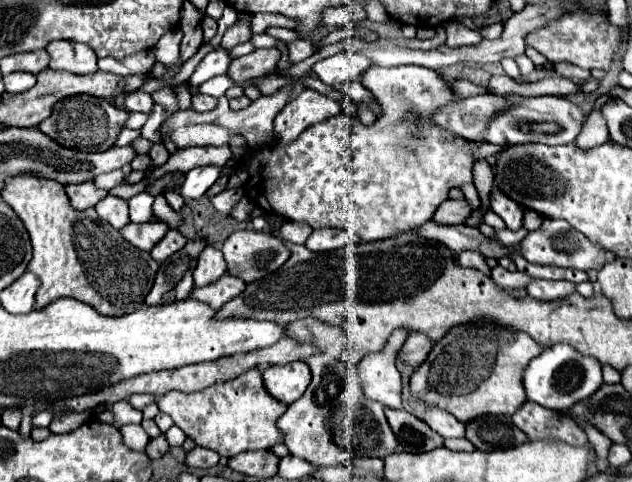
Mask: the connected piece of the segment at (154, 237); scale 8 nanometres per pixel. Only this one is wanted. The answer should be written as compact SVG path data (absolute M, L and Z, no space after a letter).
M154 220L150 224L132 224L130 222L126 228L120 230L120 234L124 240L128 240L138 250L150 250L158 240L164 238L164 234L168 230L170 230L168 224Z

